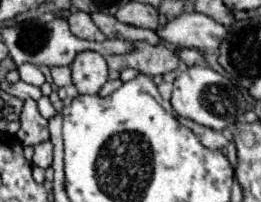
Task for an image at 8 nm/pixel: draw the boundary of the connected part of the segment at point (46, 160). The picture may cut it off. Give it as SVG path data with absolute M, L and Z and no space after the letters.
M50 141L48 143L38 143L34 147L34 159L32 159L32 163L38 165L38 167L42 167L42 169L46 169L46 167L52 165L52 143Z

